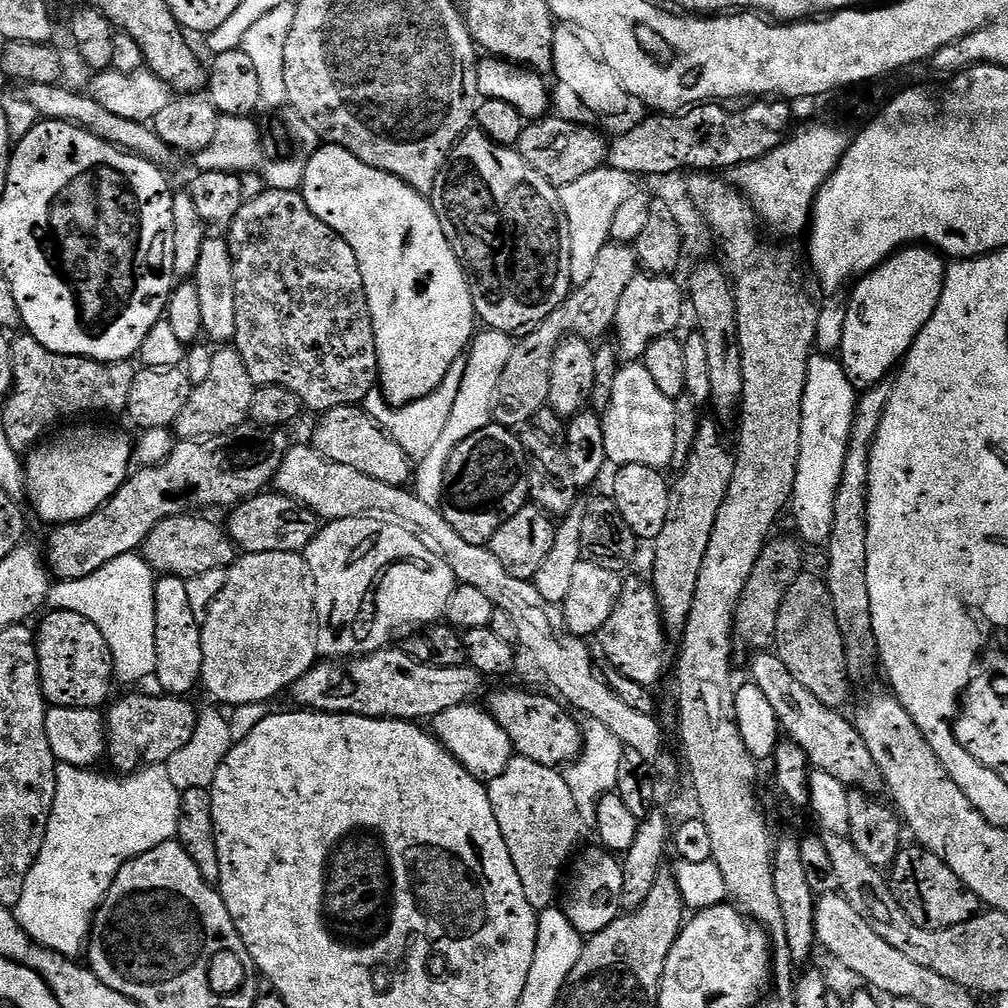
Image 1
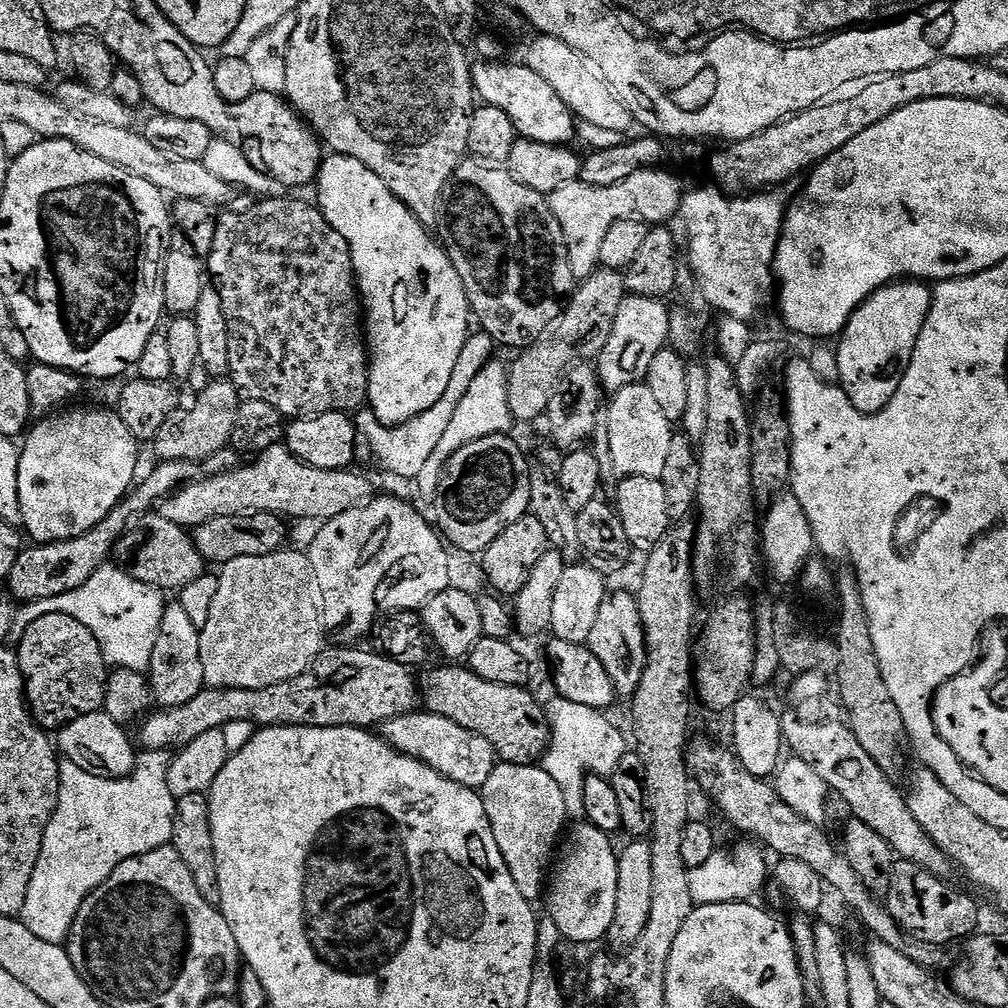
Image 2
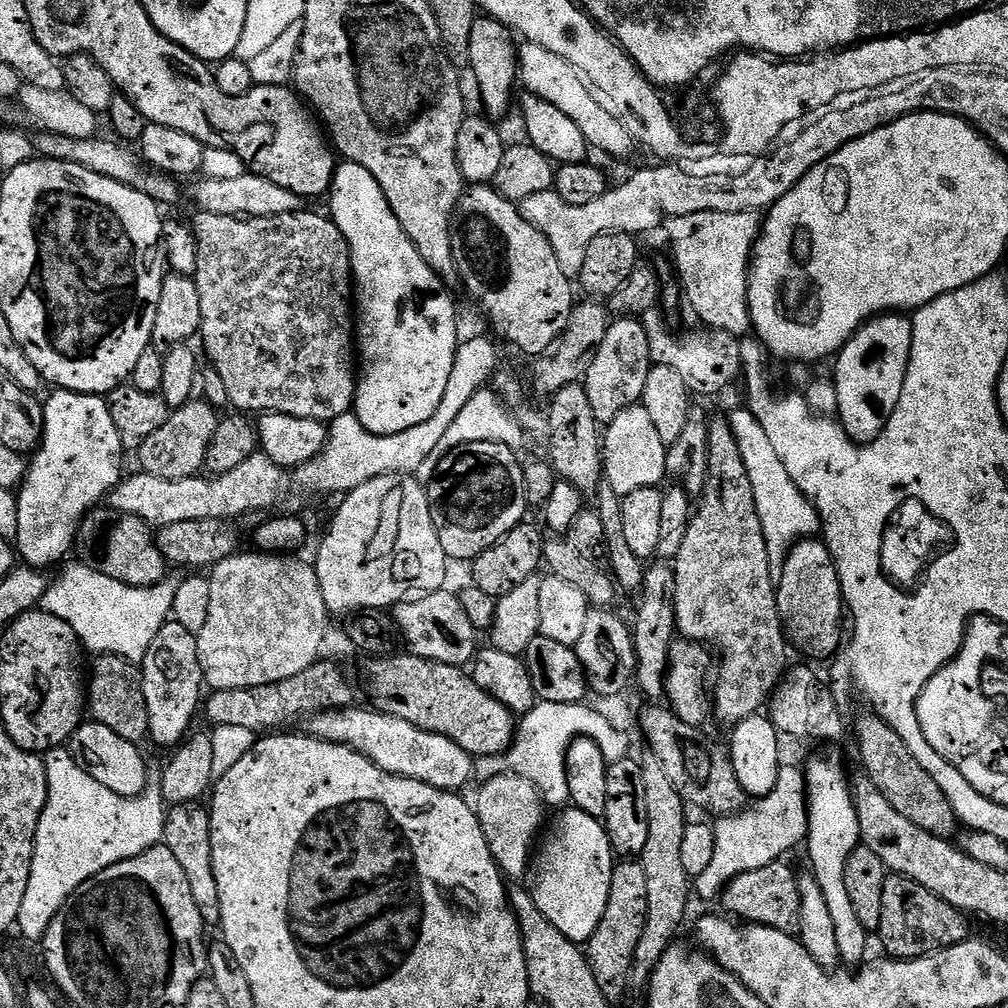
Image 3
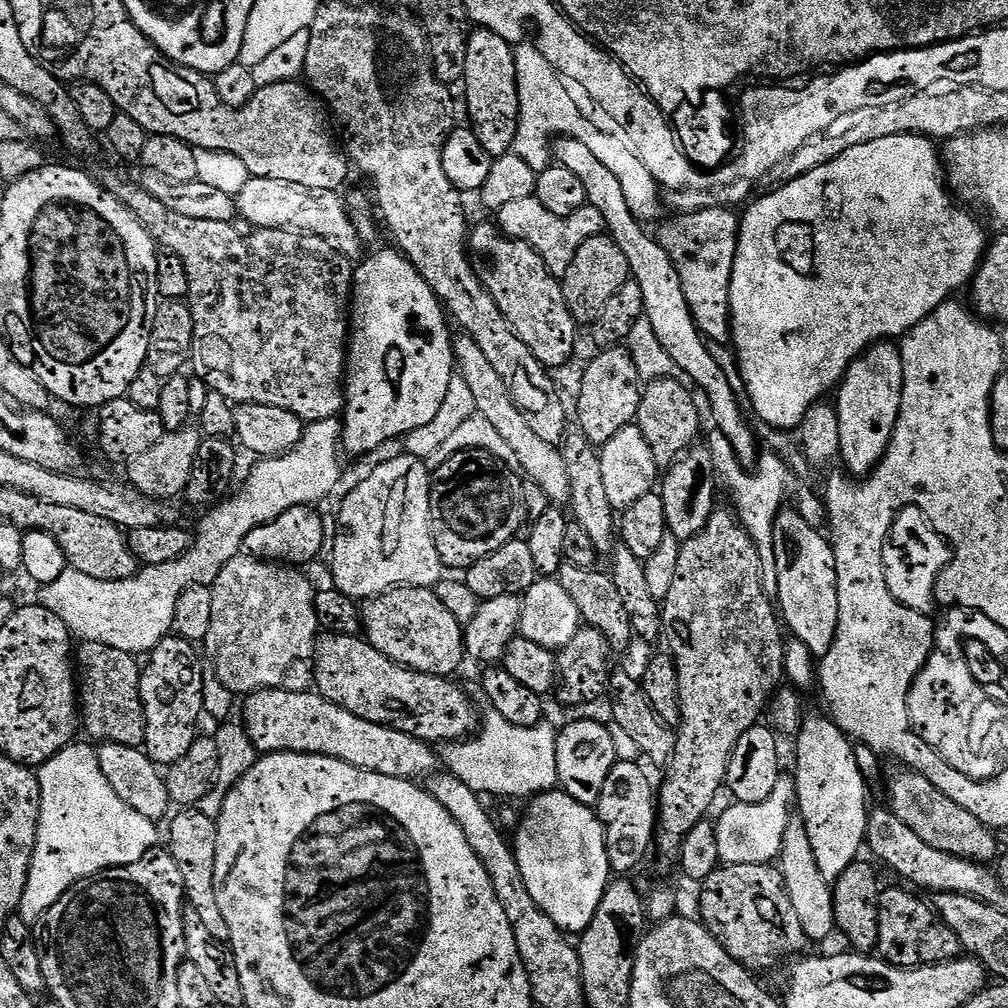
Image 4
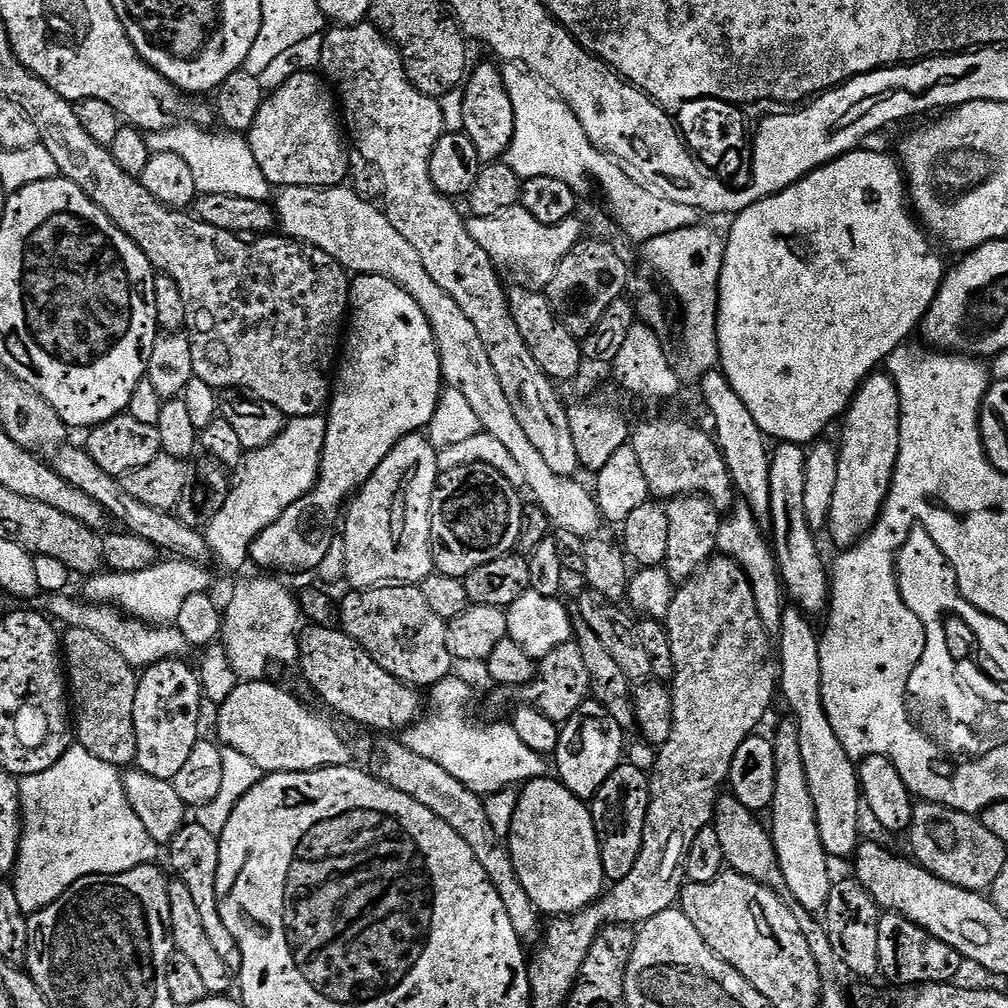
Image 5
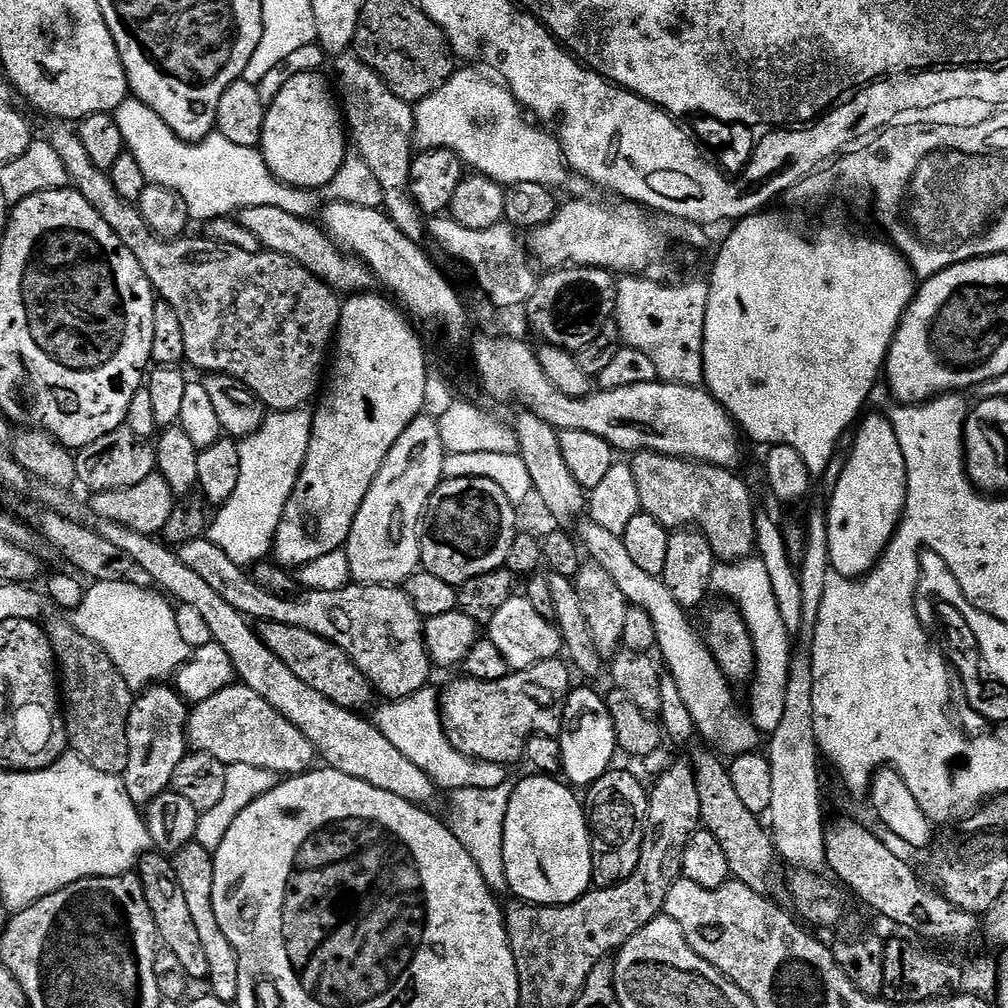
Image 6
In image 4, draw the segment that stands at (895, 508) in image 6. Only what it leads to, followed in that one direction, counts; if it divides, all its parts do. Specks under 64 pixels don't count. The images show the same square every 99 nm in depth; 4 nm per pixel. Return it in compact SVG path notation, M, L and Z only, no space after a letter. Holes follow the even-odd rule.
M895 343L873 344L846 370L835 393L834 403L840 430L839 459L844 460L849 468L847 471L853 477L867 477L886 454L900 417L903 389L904 363Z

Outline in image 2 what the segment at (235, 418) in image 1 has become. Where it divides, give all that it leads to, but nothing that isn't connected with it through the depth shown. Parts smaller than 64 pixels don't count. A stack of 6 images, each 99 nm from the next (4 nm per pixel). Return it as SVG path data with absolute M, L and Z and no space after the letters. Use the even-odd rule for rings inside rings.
M213 379L195 397L196 401L187 408L181 407L158 430L154 447L160 455L161 461L165 460L190 460L203 462L218 454L222 449L229 447L234 428L234 418L238 418L238 410L242 397L232 385L231 379Z

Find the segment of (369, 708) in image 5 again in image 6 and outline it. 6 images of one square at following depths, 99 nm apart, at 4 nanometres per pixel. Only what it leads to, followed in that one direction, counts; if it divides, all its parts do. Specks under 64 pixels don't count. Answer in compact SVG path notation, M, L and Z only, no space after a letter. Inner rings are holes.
M265 623L259 629L264 644L273 651L308 686L324 694L326 698L353 710L364 710L374 697L372 683L364 676L364 671L354 663L334 642L289 624ZM264 628L264 629L262 629Z

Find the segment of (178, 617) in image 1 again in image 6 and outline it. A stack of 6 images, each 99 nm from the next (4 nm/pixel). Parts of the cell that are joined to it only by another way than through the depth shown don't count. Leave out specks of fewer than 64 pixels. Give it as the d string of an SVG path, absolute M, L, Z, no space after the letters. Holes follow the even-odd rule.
M160 682L155 686L149 686L133 699L130 718L126 726L126 742L128 743L128 761L122 777L130 798L137 806L146 806L154 798L169 791L174 778L174 770L178 770L178 762L188 755L190 745L188 742L188 713L189 701L185 700L175 687Z

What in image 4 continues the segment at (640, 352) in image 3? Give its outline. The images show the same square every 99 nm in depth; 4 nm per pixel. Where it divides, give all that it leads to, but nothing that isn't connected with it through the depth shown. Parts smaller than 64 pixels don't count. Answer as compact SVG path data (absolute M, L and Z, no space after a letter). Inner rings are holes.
M627 347L606 348L595 353L597 356L588 364L580 380L580 397L576 400L574 416L580 419L579 427L591 444L602 446L618 434L627 424L635 421L640 409L642 381Z

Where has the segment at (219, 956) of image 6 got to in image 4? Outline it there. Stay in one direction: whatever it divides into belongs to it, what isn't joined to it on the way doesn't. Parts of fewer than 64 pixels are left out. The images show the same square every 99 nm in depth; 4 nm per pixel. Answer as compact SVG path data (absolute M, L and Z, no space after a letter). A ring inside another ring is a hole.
M180 810L176 817L171 817L172 825L168 828L167 851L172 853L174 862L178 862L178 870L182 870L182 882L187 903L198 910L198 918L210 929L210 934L217 942L230 941L230 926L226 926L226 918L222 918L222 910L218 910L218 877L216 875L216 820L202 814L199 810Z

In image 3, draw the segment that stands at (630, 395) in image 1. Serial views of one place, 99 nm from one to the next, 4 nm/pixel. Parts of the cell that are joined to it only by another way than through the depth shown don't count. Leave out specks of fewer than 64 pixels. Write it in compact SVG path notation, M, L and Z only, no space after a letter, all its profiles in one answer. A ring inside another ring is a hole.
M633 406L631 408L627 408L626 410L622 410L622 414L618 414L618 418L614 418L609 424L606 425L606 431L602 436L602 447L604 449L604 477L607 479L611 486L614 486L614 490L617 491L620 497L624 497L628 494L633 494L634 490L642 490L643 487L655 488L661 482L660 479L665 479L668 467L666 466L666 458L668 457L668 450L665 445L664 440L658 434L658 429L654 426L654 421L650 418L650 414L647 412L643 406Z

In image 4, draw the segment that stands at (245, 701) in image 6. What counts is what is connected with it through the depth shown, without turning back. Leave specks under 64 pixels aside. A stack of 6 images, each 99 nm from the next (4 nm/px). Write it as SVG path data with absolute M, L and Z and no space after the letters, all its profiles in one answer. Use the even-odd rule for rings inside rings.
M288 686L264 688L253 692L244 704L242 723L249 738L254 742L257 753L270 752L305 752L306 754L322 754L330 758L338 758L342 762L350 762L350 766L358 766L367 772L386 774L390 778L427 778L437 771L438 752L427 740L419 740L410 734L402 734L402 730L394 730L386 726L378 726L378 722L368 722L358 714L352 714L342 706L330 702L315 690L309 692L291 692Z

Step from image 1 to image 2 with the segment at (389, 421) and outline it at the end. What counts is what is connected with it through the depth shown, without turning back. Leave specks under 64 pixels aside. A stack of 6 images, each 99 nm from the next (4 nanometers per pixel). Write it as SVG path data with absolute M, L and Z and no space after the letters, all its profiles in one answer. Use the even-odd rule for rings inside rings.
M476 330L469 335L466 346L462 346L462 354L458 354L458 362L454 365L454 374L450 378L450 386L446 386L446 394L430 406L418 418L410 418L410 422L405 424L387 425L378 422L378 418L371 410L360 410L355 413L354 423L356 431L368 443L370 451L376 455L376 460L384 468L389 468L396 476L408 476L414 478L422 470L423 464L430 458L430 454L438 446L442 434L450 427L450 422L454 419L454 410L458 410L458 402L462 402L466 390L470 387L470 382L494 358L494 350L498 345L495 340L489 338L482 330Z

